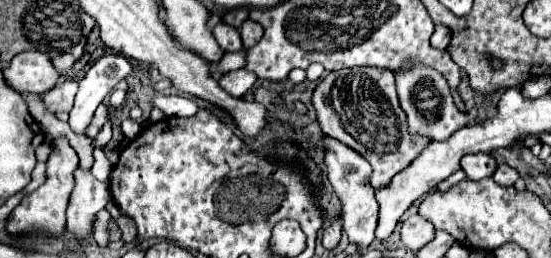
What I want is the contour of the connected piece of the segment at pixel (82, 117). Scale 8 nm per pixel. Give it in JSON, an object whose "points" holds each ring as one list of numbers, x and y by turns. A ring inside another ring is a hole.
{"points":[[114,53,100,57,88,69,86,77,78,81,78,93,68,121,70,127,76,133,86,131,96,107,114,91,116,83,128,79,130,75,134,75,134,69,126,57]]}

